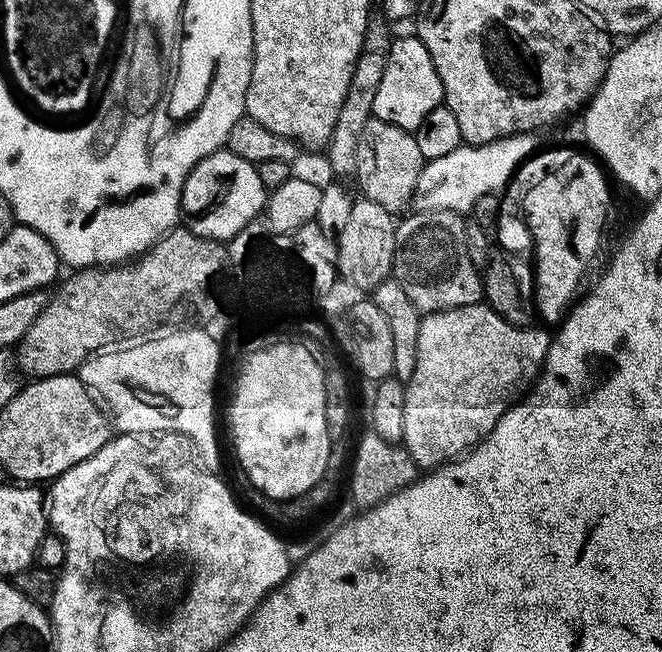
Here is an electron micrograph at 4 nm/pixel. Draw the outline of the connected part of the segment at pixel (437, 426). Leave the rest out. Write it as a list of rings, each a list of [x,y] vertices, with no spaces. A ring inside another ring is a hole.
[[[481,302],[462,306],[461,308],[451,308],[441,312],[429,312],[421,319],[420,329],[418,330],[418,358],[414,362],[414,374],[406,382],[404,393],[406,394],[406,415],[402,425],[404,439],[403,448],[410,454],[410,458],[416,463],[417,469],[435,470],[442,464],[447,464],[450,460],[455,460],[471,452],[476,445],[481,444],[488,435],[494,430],[494,426],[506,414],[511,405],[517,403],[531,389],[536,382],[536,377],[540,375],[544,367],[544,359],[548,353],[548,348],[552,345],[552,336],[549,329],[536,328],[537,326],[521,326],[512,324],[508,320],[501,318],[493,308],[488,307],[487,303]]]

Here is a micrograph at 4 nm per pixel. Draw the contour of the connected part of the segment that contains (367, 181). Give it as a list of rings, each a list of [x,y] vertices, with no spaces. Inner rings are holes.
[[[370,119],[366,126],[362,126],[362,135],[358,138],[354,181],[360,187],[359,195],[370,202],[378,202],[382,210],[393,214],[403,213],[403,208],[407,209],[411,203],[412,194],[418,184],[418,174],[422,174],[425,163],[413,133],[390,122]]]

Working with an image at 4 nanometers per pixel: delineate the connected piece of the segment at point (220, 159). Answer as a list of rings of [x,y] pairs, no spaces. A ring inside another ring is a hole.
[[[221,150],[202,158],[194,170],[190,170],[182,186],[180,210],[186,227],[194,234],[226,242],[234,238],[250,218],[263,213],[268,194],[269,189],[264,188],[262,178],[258,178],[256,165],[229,150]]]

